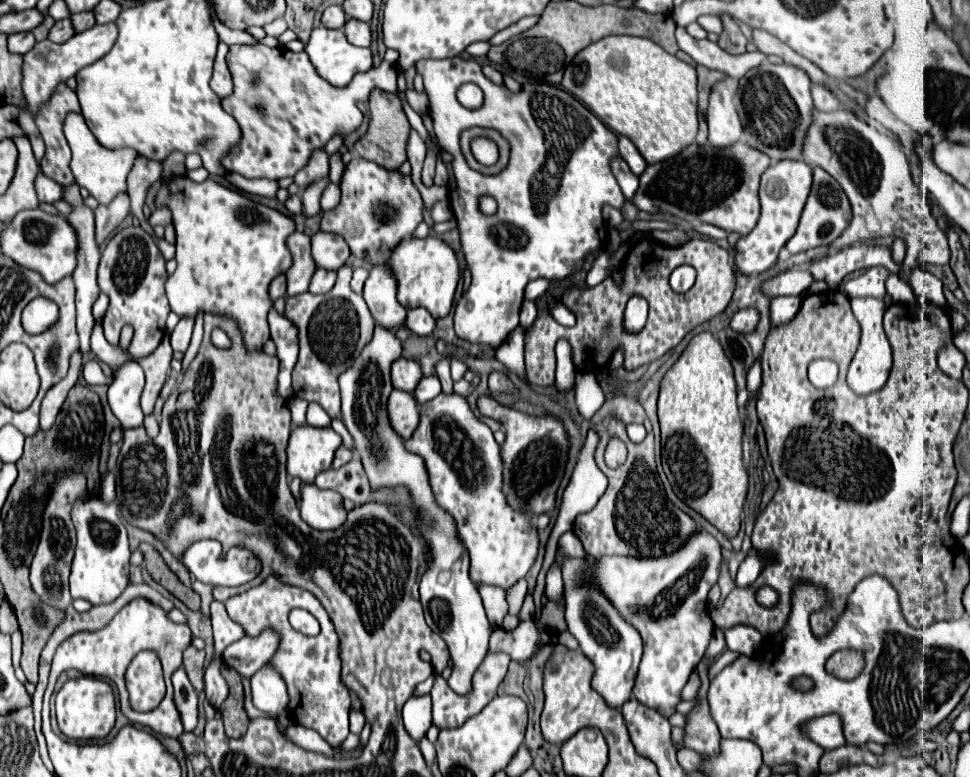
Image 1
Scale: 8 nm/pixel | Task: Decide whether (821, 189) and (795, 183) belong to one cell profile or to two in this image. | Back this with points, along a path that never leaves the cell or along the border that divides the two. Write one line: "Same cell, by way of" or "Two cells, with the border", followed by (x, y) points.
Two cells, with the border (785, 247), (786, 243), (794, 236), (794, 233), (798, 228), (802, 211), (804, 210), (808, 195), (810, 194), (813, 181), (813, 166)

